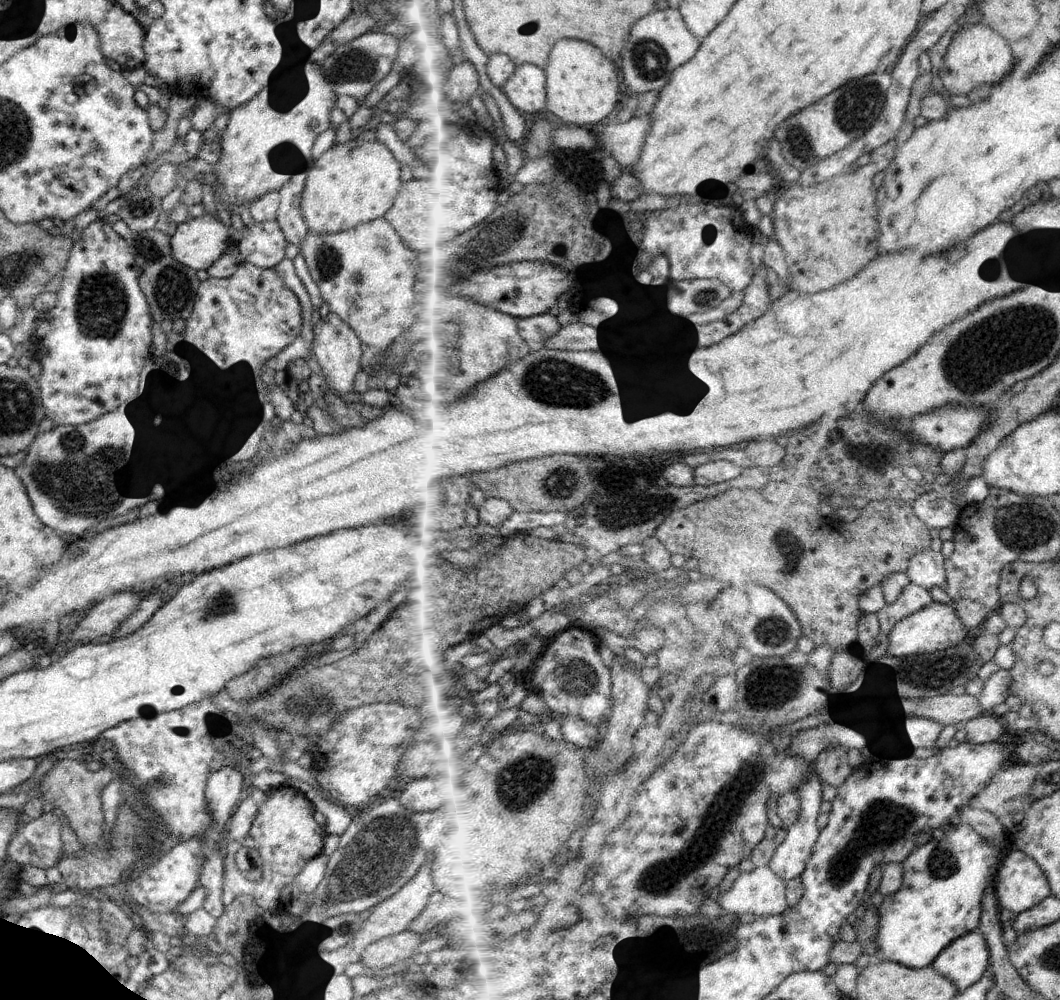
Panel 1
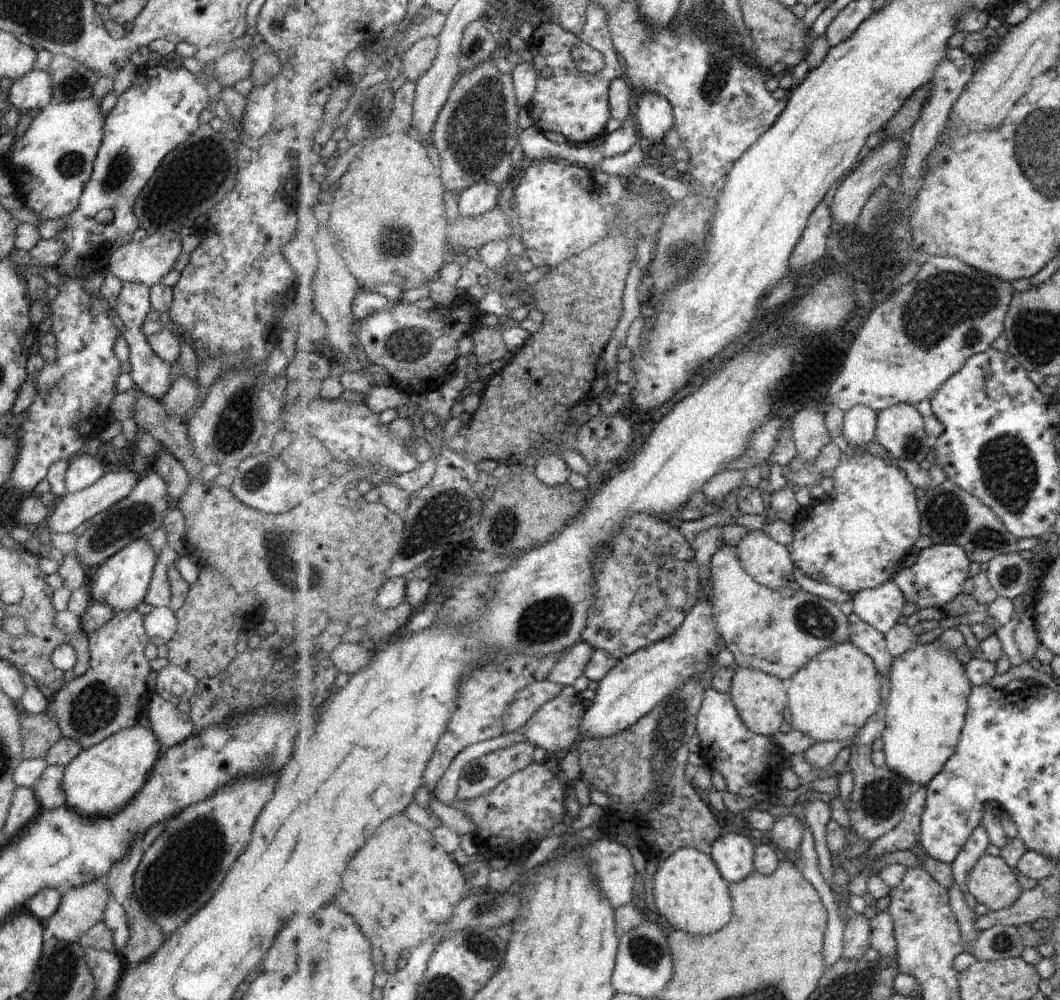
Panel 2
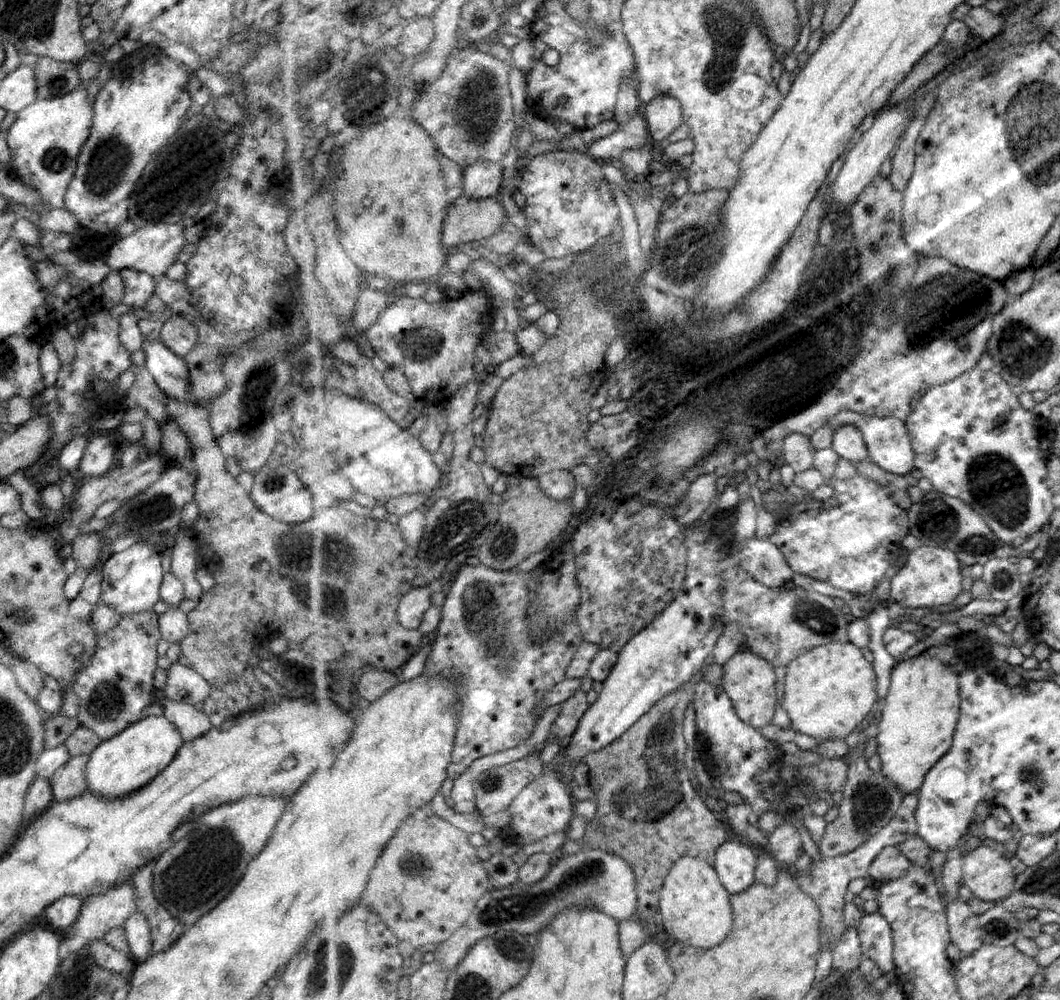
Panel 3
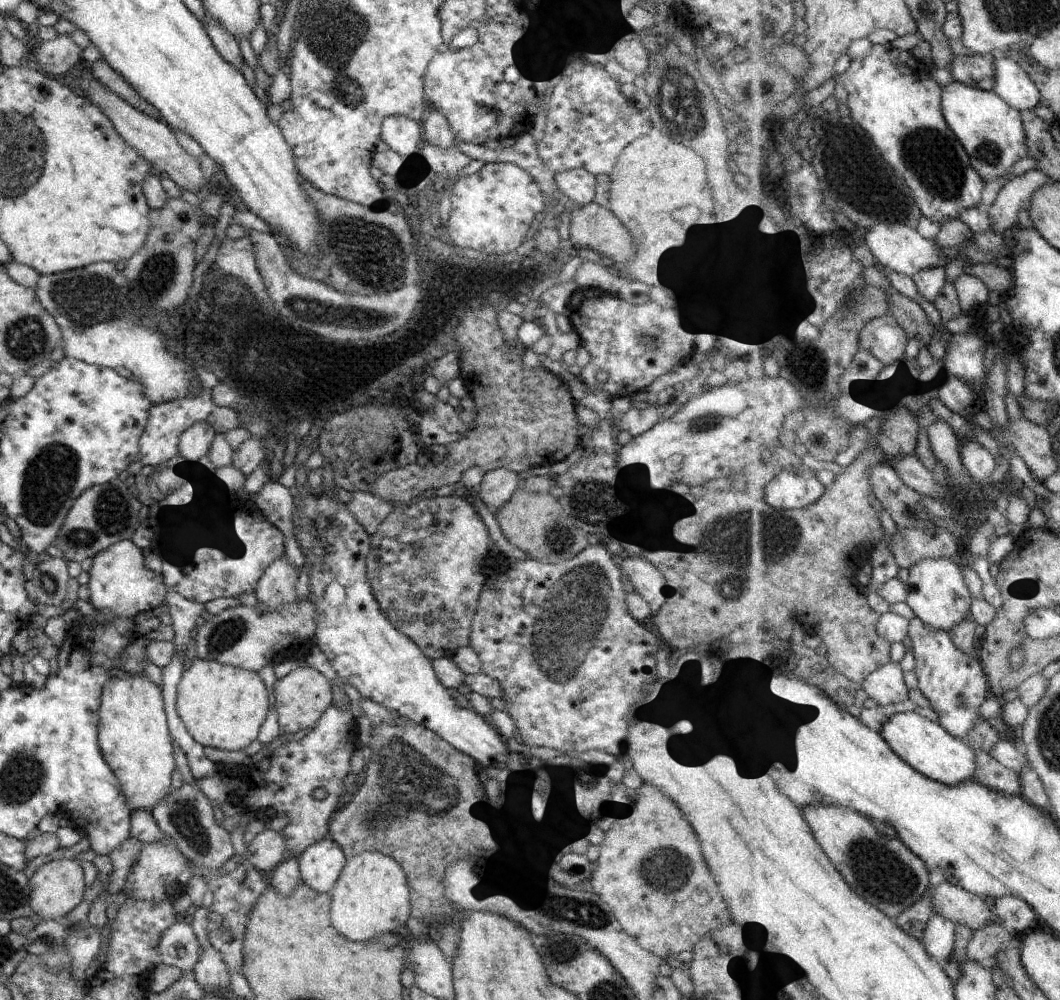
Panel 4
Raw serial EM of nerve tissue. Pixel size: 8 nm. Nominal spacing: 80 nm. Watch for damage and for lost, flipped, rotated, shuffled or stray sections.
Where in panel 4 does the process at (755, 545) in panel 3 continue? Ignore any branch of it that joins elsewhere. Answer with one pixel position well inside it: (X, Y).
(276, 588)

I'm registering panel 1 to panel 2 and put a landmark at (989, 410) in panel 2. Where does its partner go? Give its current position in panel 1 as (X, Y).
(93, 364)

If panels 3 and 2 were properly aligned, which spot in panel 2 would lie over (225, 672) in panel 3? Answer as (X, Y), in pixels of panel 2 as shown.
(212, 666)

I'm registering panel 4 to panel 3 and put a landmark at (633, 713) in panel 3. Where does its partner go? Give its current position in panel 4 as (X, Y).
(423, 718)

